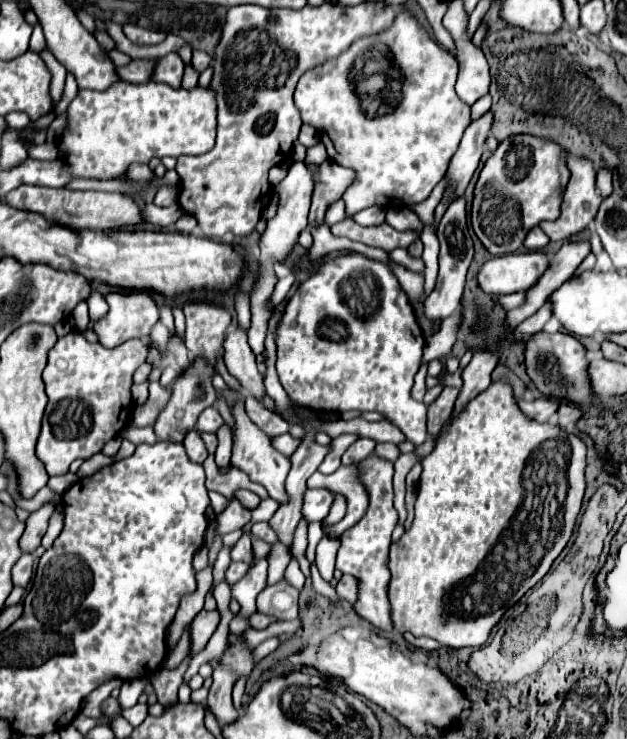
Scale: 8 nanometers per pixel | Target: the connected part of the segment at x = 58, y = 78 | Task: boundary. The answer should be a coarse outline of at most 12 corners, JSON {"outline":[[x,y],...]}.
{"outline":[[47,49],[41,53],[49,65],[51,75],[51,97],[59,103],[65,75],[57,61]]}

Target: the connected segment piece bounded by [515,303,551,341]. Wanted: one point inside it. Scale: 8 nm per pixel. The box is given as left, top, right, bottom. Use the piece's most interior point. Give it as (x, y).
(535, 323)

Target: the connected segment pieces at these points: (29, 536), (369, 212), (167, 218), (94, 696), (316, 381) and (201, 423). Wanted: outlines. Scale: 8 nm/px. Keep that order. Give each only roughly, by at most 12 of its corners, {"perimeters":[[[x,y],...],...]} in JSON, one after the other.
{"perimeters":[[[59,501],[47,503],[29,515],[27,529],[19,541],[23,553],[41,545],[47,521]],[[373,206],[358,212],[353,220],[364,227],[385,221],[386,209]],[[179,203],[171,207],[147,205],[147,223],[161,227],[173,225],[187,215]],[[109,681],[85,699],[81,713],[101,717],[101,703],[121,681]],[[329,259],[277,331],[289,399],[413,445],[425,337],[391,267]],[[215,407],[199,415],[195,429],[215,433],[223,425]]]}

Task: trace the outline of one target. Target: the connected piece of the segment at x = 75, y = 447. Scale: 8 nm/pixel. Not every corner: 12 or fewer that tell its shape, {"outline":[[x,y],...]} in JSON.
{"outline":[[79,331],[43,371],[37,457],[67,473],[127,427],[143,339]]}

